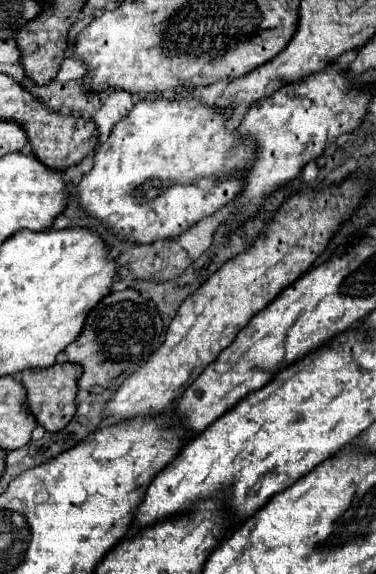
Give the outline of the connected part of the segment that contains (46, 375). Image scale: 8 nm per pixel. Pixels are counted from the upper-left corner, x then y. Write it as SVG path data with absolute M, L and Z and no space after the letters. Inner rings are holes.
M57 362L55 366L45 368L45 370L25 370L19 374L19 378L23 380L23 384L27 388L29 408L45 430L59 432L71 422L71 418L77 410L75 396L77 396L77 380L81 374L83 374L83 368L73 362Z

